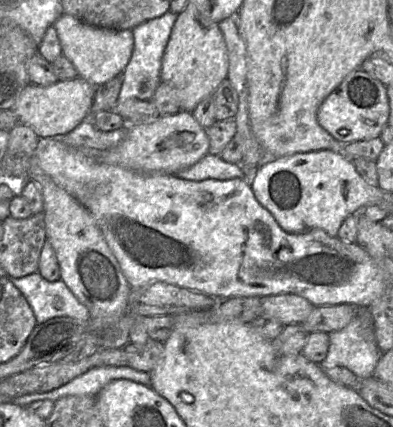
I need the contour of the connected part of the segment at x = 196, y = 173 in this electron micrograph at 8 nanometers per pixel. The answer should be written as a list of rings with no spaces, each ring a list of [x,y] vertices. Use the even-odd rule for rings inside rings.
[[[207,154],[197,163],[176,174],[181,179],[190,181],[244,179],[245,172],[240,164],[231,164],[220,156]]]

